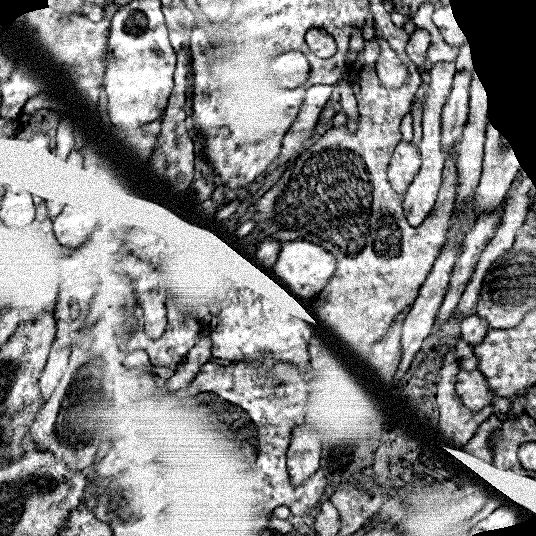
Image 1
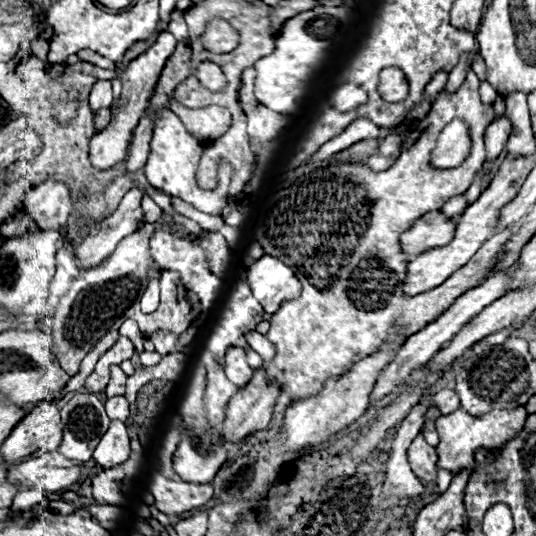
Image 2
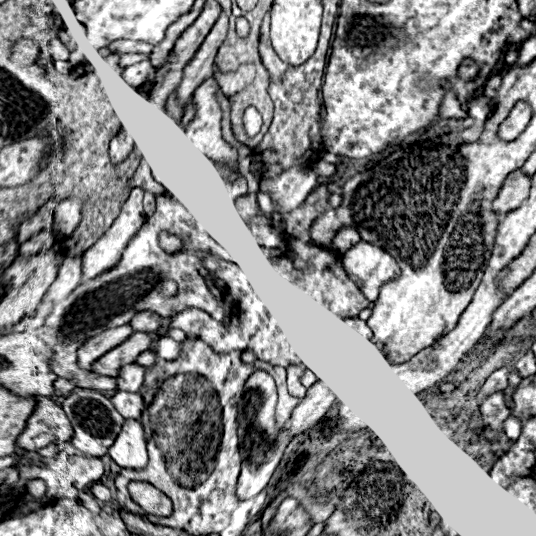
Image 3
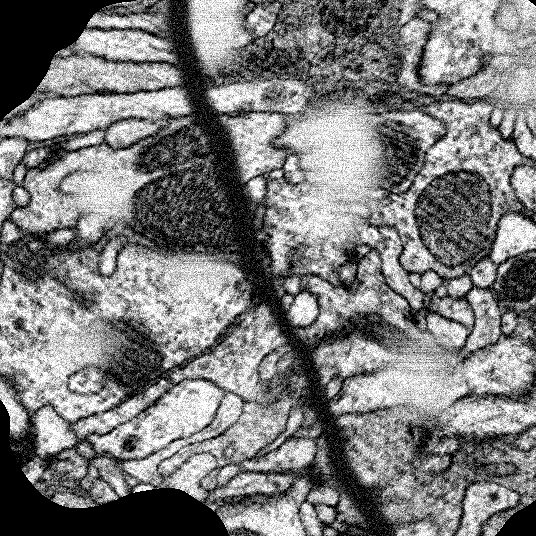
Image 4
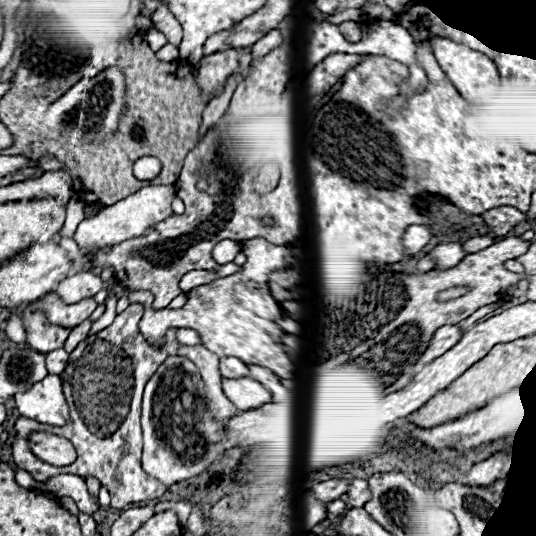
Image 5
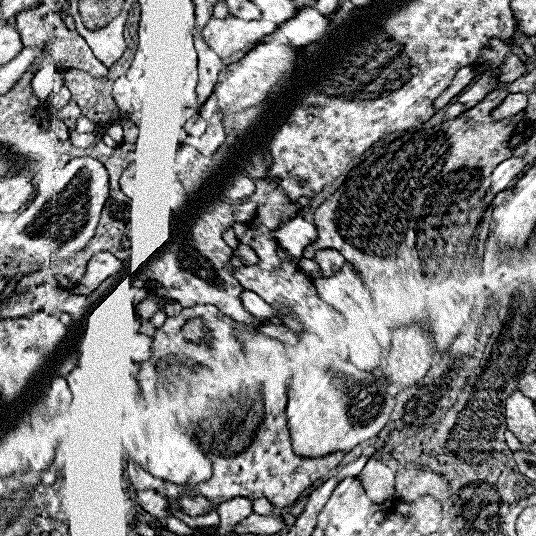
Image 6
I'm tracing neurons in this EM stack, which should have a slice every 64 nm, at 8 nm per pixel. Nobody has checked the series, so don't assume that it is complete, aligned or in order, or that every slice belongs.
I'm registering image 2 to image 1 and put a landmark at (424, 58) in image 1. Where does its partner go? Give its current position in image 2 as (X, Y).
(501, 145)

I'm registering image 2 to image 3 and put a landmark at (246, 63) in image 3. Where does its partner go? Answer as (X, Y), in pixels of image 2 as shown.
(214, 109)

